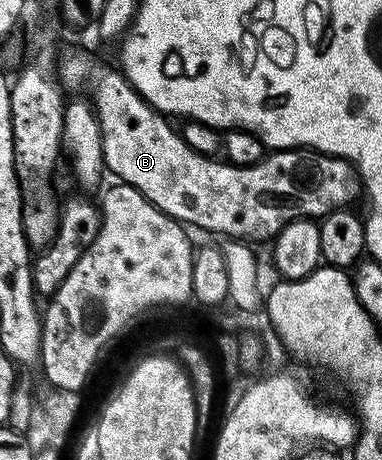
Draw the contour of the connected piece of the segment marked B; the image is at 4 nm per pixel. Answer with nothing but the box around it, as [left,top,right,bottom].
[55,49,363,243]

